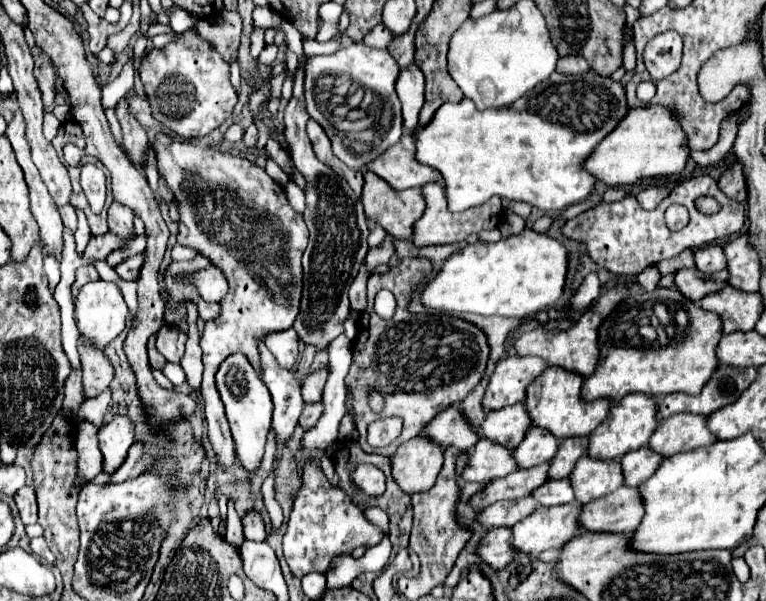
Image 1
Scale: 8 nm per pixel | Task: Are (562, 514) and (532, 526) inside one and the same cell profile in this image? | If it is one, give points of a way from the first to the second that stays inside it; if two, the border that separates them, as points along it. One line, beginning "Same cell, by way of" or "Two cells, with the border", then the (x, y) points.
Same cell, by way of (546, 530)

